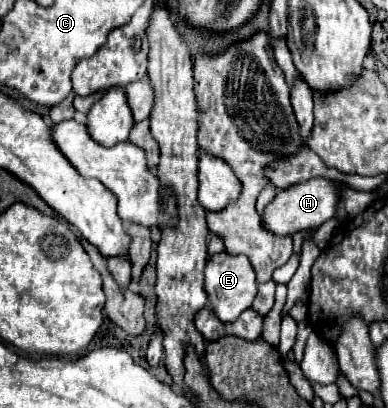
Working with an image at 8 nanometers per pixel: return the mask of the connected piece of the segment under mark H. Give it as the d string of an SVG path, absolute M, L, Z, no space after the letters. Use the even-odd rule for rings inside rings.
M310 179L304 183L296 183L284 191L280 191L270 205L266 205L262 215L262 225L266 225L266 231L276 235L294 235L298 231L308 231L320 227L324 221L332 219L336 213L338 203L338 189L340 185L328 179Z

